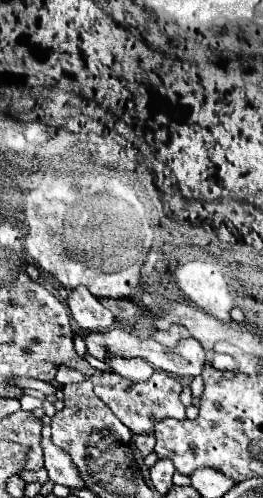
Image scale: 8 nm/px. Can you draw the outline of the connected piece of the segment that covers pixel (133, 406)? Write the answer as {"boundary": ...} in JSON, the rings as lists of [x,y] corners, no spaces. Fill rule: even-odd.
{"boundary":[[[154,371],[154,375],[144,383],[124,379],[118,373],[104,373],[104,387],[100,387],[96,393],[112,409],[112,413],[126,427],[130,427],[132,433],[148,435],[154,431],[154,425],[162,419],[168,419],[168,417],[184,419],[186,417],[184,405],[180,403],[180,391],[182,391],[182,383],[174,375],[168,375],[166,371]]]}

